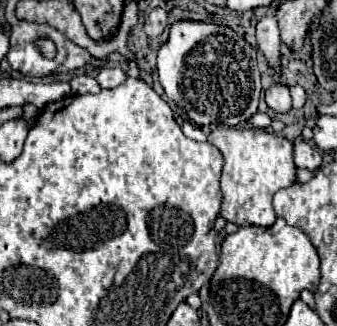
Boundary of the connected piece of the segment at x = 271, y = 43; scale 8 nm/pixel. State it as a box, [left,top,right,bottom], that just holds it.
[257,16,279,70]

